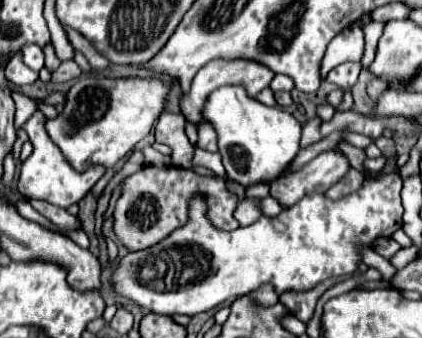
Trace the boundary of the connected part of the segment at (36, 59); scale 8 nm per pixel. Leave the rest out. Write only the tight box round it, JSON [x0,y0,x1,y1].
[22,44,44,72]

